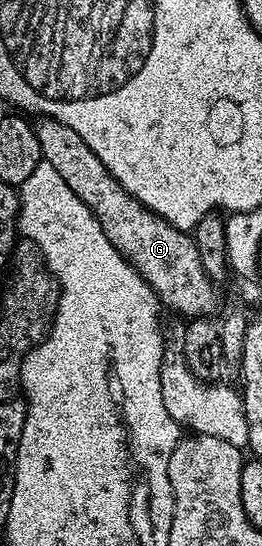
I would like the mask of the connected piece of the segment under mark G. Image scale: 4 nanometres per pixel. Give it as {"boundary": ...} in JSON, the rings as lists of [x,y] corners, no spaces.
{"boundary":[[[41,115],[32,122],[32,127],[35,131],[35,139],[39,139],[43,160],[51,163],[51,167],[55,167],[55,171],[59,171],[59,175],[67,183],[67,187],[71,187],[71,191],[75,191],[75,195],[79,195],[79,199],[83,199],[83,203],[87,203],[87,207],[99,219],[107,239],[111,239],[113,246],[137,266],[143,279],[157,293],[157,300],[161,302],[162,306],[168,310],[169,308],[174,309],[177,313],[185,312],[186,318],[189,319],[213,315],[217,309],[218,286],[210,281],[207,271],[203,271],[197,258],[196,244],[185,245],[186,230],[175,228],[171,223],[167,223],[167,219],[155,215],[146,205],[139,203],[139,199],[132,197],[115,180],[111,171],[107,171],[107,167],[103,167],[103,159],[99,159],[99,155],[95,155],[95,151],[91,151],[91,147],[87,147],[87,143],[83,143],[83,138],[75,131],[71,131],[71,127],[67,127],[67,123],[59,123],[53,117]]]}

